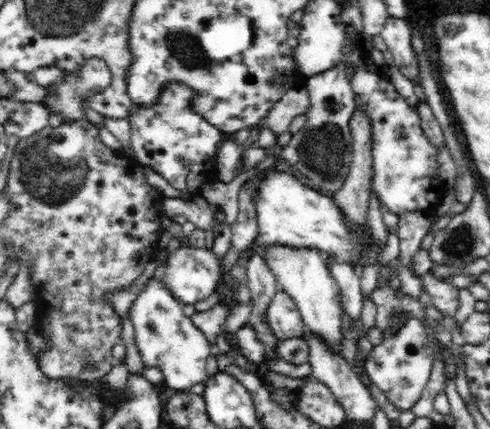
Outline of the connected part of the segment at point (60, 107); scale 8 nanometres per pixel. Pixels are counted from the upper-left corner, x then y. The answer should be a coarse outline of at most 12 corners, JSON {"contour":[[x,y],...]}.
{"contour":[[102,59],[47,88],[40,103],[64,124],[85,117],[86,96],[110,86]]}

